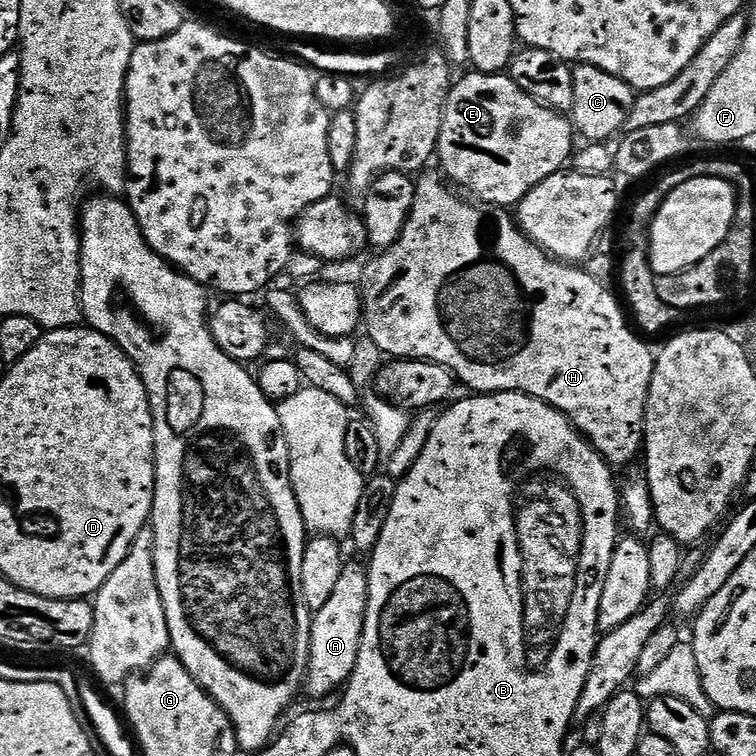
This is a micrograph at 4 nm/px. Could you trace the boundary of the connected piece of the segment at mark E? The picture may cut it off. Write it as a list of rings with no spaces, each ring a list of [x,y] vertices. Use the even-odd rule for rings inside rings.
[[[475,70],[469,73],[469,76],[464,76],[461,80],[459,77],[448,94],[438,145],[439,167],[453,185],[461,184],[462,187],[469,188],[474,195],[485,200],[485,205],[519,205],[524,196],[534,190],[534,186],[561,171],[567,165],[564,164],[567,160],[569,163],[574,152],[574,125],[565,113],[555,112],[553,108],[547,108],[530,98],[530,94],[523,92],[514,83],[511,75]],[[468,148],[473,148],[484,156],[468,156]]]

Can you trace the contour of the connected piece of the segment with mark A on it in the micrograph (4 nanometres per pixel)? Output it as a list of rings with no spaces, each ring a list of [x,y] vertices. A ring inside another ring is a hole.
[[[345,563],[338,582],[330,593],[330,602],[314,613],[310,630],[310,658],[308,673],[304,676],[303,691],[320,700],[331,692],[339,693],[352,676],[358,662],[358,650],[364,633],[368,609],[368,568],[365,565]]]

